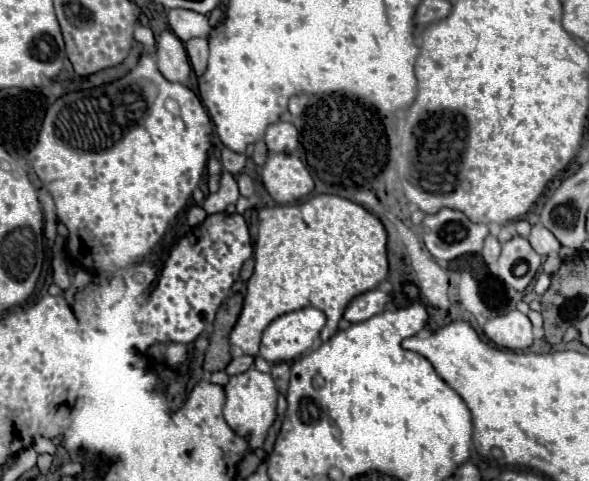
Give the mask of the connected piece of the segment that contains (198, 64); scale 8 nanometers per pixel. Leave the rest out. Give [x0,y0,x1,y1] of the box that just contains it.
[186,39,208,77]

